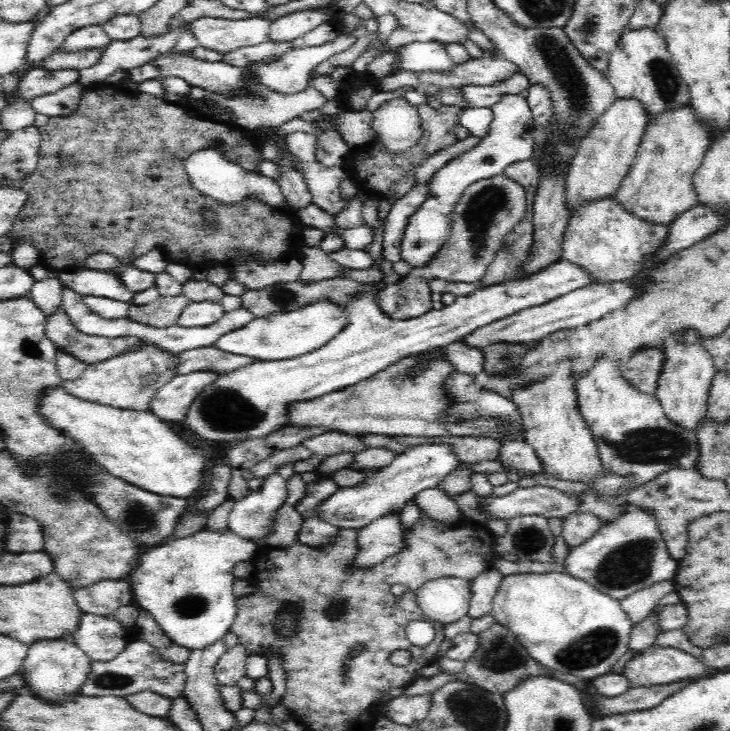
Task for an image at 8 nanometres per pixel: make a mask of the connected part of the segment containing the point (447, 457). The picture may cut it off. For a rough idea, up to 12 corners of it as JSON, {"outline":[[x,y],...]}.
{"outline":[[444,442],[406,446],[316,508],[361,530],[437,487],[462,462]]}

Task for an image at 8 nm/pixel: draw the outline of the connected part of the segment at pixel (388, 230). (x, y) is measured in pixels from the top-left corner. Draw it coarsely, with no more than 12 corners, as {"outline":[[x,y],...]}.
{"outline":[[429,184],[393,200],[383,228],[382,255],[402,259],[408,220],[426,202]]}

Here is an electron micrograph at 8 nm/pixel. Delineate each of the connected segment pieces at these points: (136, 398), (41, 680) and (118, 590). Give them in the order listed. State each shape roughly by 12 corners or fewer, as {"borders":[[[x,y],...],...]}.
{"borders":[[[142,341],[63,381],[68,394],[148,411],[178,355]],[[73,639],[28,645],[30,693],[64,702],[80,694],[91,659]],[[128,580],[74,590],[84,613],[113,615],[133,603]]]}

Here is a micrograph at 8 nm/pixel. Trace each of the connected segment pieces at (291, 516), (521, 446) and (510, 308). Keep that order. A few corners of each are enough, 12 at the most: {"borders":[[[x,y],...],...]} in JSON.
{"borders":[[[284,504],[273,532],[257,546],[286,548],[299,542],[303,518]],[[525,440],[502,441],[497,460],[509,481],[544,472]],[[560,258],[407,321],[375,294],[302,356],[220,373],[184,424],[212,442],[264,438],[292,402],[588,286]]]}

